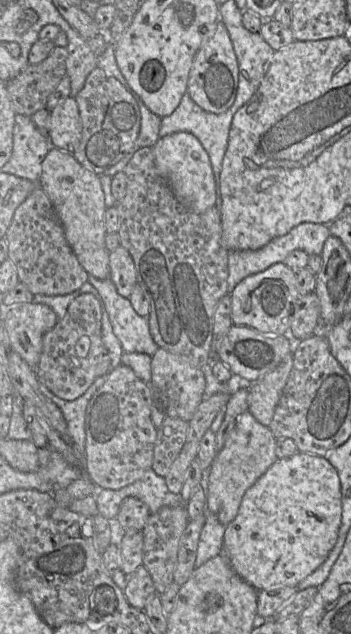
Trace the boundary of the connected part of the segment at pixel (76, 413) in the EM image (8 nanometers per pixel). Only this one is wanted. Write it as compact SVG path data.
M107 374L97 378L81 397L73 401L66 401L57 397L44 384L40 384L43 395L62 411L72 445L82 455L85 455L86 446L85 419L87 406L93 395L105 384L105 378L107 378Z

